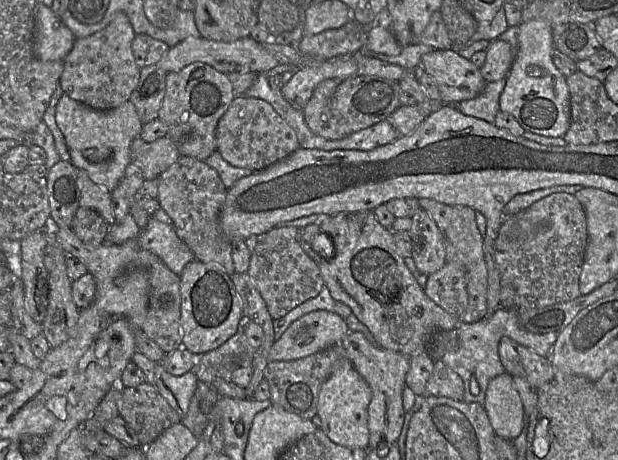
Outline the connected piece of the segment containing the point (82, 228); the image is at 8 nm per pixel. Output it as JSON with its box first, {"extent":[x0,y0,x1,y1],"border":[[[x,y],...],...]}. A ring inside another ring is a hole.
{"extent":[71,207,110,244],"border":[[[80,207],[71,224],[72,232],[86,244],[106,244],[110,226],[97,212]]]}

